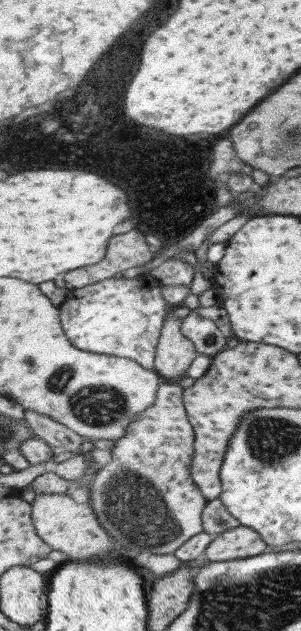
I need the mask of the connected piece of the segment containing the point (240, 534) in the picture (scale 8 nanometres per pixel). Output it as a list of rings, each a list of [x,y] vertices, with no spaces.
[[[241,525],[215,536],[206,550],[205,558],[215,562],[239,560],[259,556],[269,552],[269,549],[270,546],[256,530]]]

